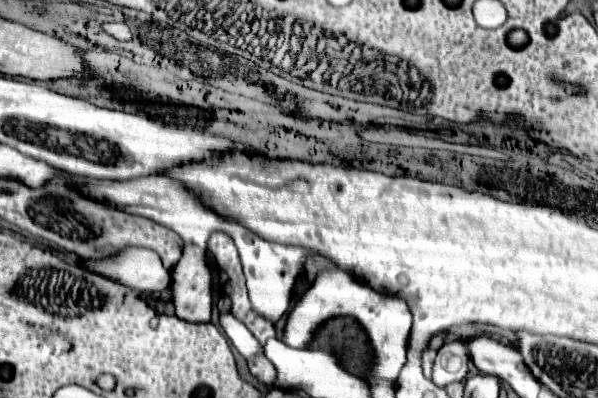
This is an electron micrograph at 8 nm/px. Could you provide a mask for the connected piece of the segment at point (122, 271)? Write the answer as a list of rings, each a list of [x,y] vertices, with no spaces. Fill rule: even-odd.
[[[132,247],[110,259],[90,259],[82,265],[92,273],[142,293],[154,293],[168,287],[168,271],[162,267],[160,257],[150,249]]]

